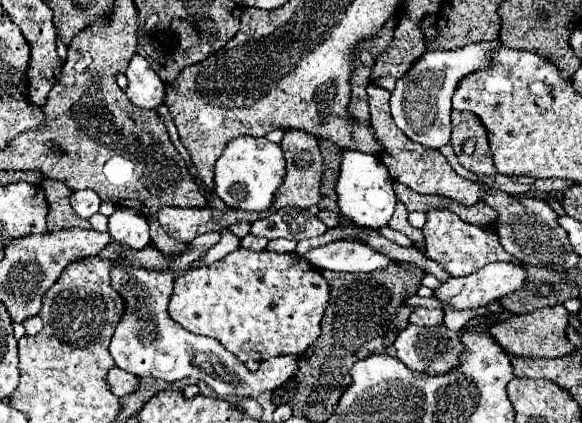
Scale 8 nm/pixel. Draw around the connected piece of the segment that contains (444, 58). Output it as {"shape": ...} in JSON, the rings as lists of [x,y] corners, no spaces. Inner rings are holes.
{"shape":[[[480,41],[456,51],[426,51],[412,65],[412,69],[402,79],[398,79],[396,89],[392,91],[390,97],[392,119],[402,129],[402,133],[430,149],[440,149],[442,145],[446,145],[450,141],[452,131],[450,99],[454,95],[454,87],[458,87],[458,81],[462,81],[466,75],[490,69],[494,51],[498,47],[502,47],[500,41]]]}

